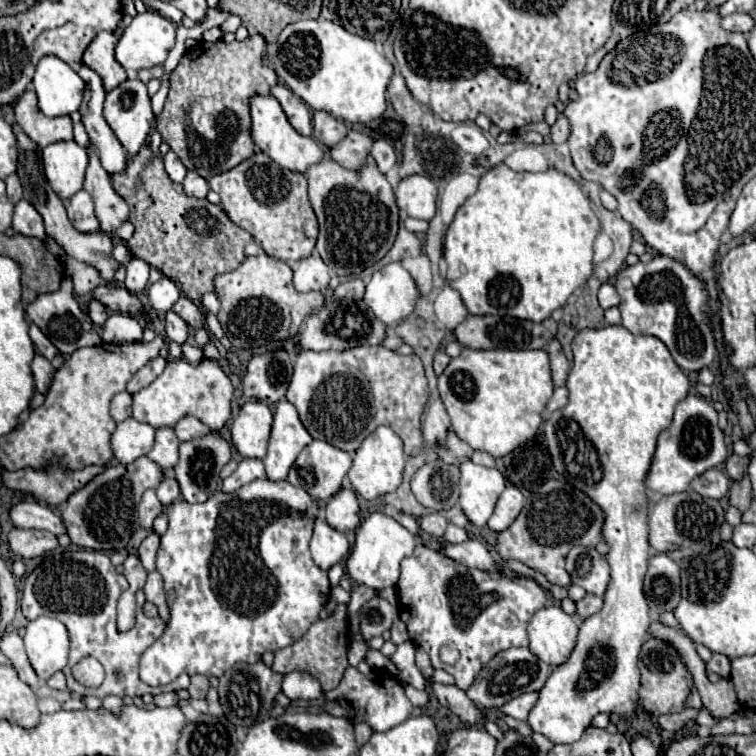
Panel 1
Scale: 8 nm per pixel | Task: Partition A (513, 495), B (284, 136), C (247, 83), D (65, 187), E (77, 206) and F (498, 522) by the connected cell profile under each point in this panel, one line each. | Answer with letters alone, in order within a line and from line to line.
A F
B
C
D
E

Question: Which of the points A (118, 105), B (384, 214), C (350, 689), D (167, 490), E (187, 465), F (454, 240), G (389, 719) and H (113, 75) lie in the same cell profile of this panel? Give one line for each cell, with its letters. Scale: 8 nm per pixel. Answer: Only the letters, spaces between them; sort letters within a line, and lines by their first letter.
A
B
C G
D
E
F
H

